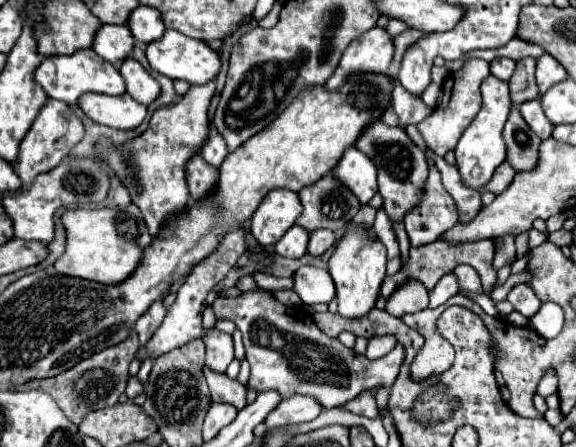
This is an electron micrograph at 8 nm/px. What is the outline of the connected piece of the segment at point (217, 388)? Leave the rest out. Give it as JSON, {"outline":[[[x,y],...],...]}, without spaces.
{"outline":[[[205,368],[205,378],[211,390],[211,400],[213,402],[227,402],[233,404],[237,410],[247,406],[247,398],[245,398],[245,386],[239,384],[237,380],[231,380],[229,376],[217,376],[215,372],[209,372]]]}

